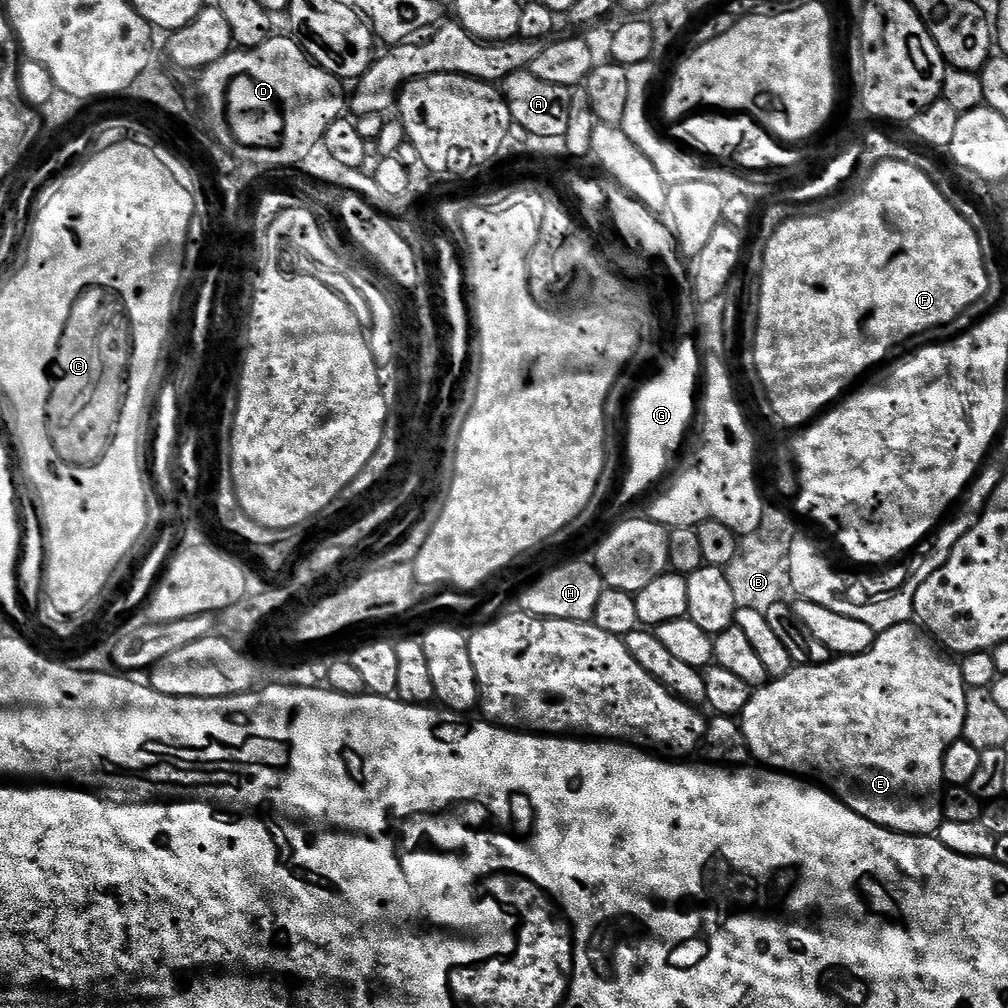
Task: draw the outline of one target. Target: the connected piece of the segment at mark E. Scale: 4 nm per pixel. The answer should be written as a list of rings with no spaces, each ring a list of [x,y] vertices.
[[[909,622],[879,633],[874,646],[870,646],[870,650],[862,654],[834,658],[828,664],[796,666],[784,676],[769,679],[767,684],[761,684],[753,691],[750,702],[746,702],[744,711],[740,713],[738,719],[746,734],[746,742],[752,751],[753,761],[759,762],[769,770],[783,770],[788,774],[821,772],[822,775],[832,779],[831,791],[843,798],[844,804],[850,810],[854,810],[854,814],[862,814],[862,818],[892,832],[901,832],[907,836],[931,836],[939,833],[940,825],[945,821],[944,812],[940,809],[942,789],[945,787],[942,758],[948,747],[964,735],[967,697],[968,687],[964,685],[959,663],[951,655],[941,651],[927,632],[921,630],[915,623]]]

